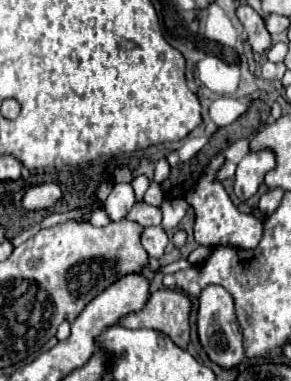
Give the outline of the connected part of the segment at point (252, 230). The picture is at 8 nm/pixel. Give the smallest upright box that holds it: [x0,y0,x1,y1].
[186,155,262,249]

